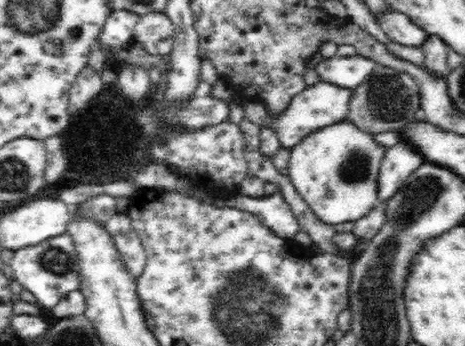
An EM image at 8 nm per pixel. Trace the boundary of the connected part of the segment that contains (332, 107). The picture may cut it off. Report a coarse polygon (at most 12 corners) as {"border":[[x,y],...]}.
{"border":[[321,80],[263,126],[290,150],[345,120],[351,88]]}

